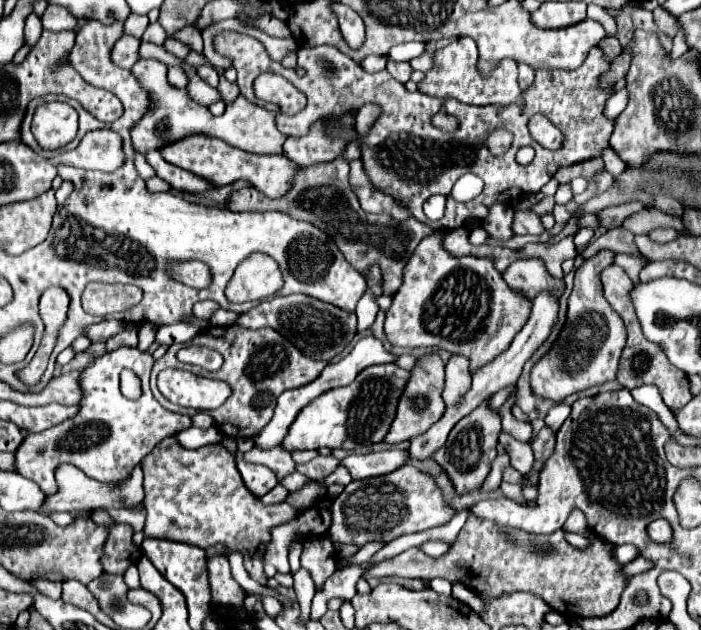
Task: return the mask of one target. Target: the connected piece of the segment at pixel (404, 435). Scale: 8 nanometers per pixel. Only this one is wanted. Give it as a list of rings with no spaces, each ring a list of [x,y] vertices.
[[[426,355],[418,359],[418,365],[412,369],[412,377],[400,397],[398,413],[392,423],[390,433],[386,435],[386,443],[402,443],[416,435],[422,435],[428,431],[442,415],[444,415],[444,401],[442,401],[442,389],[444,389],[444,363],[438,355]]]

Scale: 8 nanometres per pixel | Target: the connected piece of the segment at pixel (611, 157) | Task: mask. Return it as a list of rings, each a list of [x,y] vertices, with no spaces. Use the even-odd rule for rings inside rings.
[[[604,149],[602,159],[604,159],[604,163],[606,163],[606,169],[608,169],[614,177],[618,177],[618,175],[626,169],[626,163],[624,163],[612,149]]]

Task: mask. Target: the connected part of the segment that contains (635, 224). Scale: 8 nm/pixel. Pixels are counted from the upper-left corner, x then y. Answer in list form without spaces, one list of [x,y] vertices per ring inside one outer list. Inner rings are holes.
[[[654,207],[644,209],[640,213],[632,213],[630,219],[624,223],[624,229],[632,231],[634,235],[648,233],[656,227],[674,227],[676,231],[684,231],[682,217],[672,217],[672,215],[668,217],[668,215],[664,215],[664,211],[656,211]]]

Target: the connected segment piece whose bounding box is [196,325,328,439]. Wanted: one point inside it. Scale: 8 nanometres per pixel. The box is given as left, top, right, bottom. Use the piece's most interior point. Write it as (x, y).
(259, 365)

